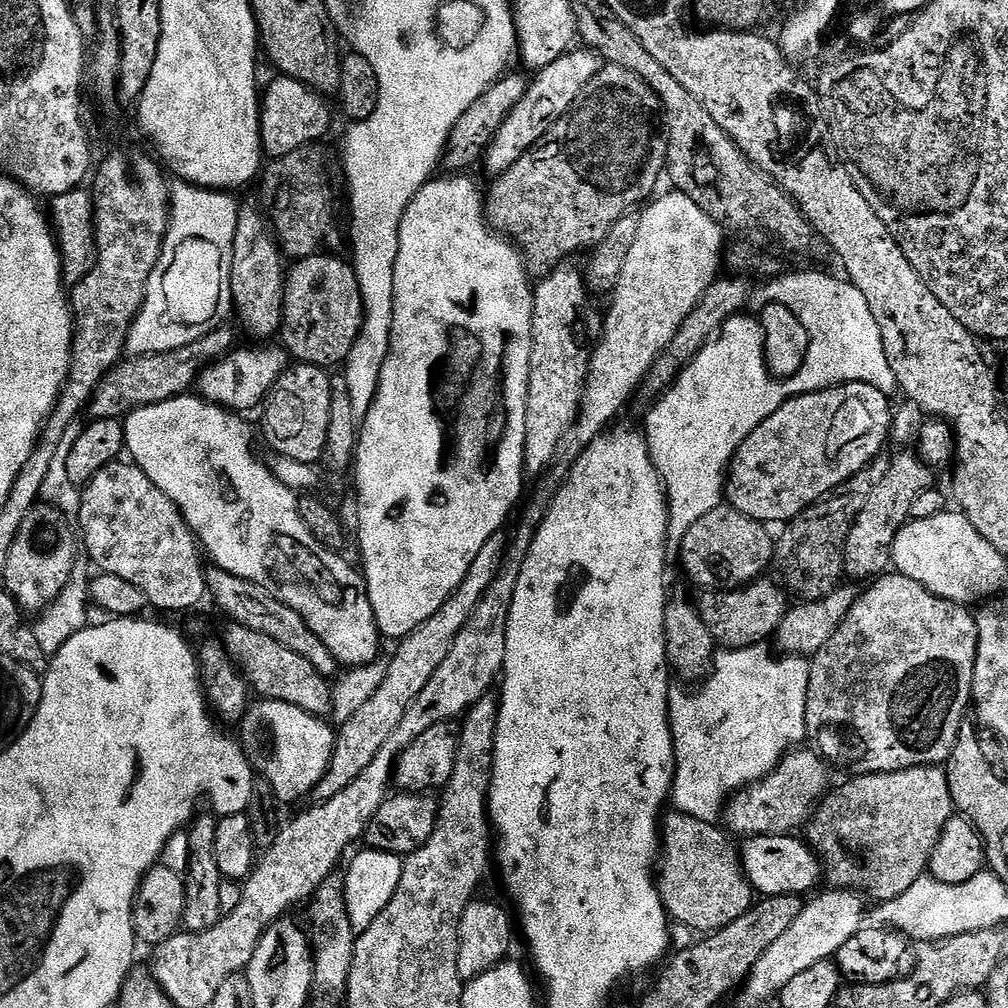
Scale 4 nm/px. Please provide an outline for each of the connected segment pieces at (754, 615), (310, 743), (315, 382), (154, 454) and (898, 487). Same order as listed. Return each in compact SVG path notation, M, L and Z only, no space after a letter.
M768 579L755 580L734 592L711 593L704 590L699 593L700 600L695 601L696 609L702 614L702 622L706 622L706 630L710 630L721 649L755 648L775 637L778 626L789 612L790 596L775 579Z
M263 698L249 703L246 714L239 717L238 724L238 739L244 753L253 769L263 780L270 782L276 800L284 805L292 804L303 796L311 797L318 782L322 782L334 754L336 732L333 725L327 719L298 710L298 706Z
M293 363L278 378L274 390L263 405L264 436L277 456L294 458L294 462L316 464L323 461L330 423L332 376L313 364Z
M185 394L139 408L125 417L124 446L127 455L132 455L129 456L131 463L137 464L142 474L146 474L146 478L179 508L188 529L215 567L262 586L262 590L274 594L278 602L290 606L290 610L297 612L306 626L322 638L326 650L334 654L337 665L349 670L374 663L381 655L382 637L363 575L357 569L355 572L341 553L322 546L322 542L306 530L297 493L282 486L271 467L256 457L252 449L252 428L244 420L247 419L237 413L228 413L199 395Z
M908 452L891 457L890 470L884 472L882 482L874 486L874 490L868 495L862 510L856 516L854 526L846 538L844 551L844 575L849 581L871 582L889 571L892 543L898 530L908 523L911 517L914 498L918 498L920 492L929 491L933 487L933 469L921 464L919 456Z

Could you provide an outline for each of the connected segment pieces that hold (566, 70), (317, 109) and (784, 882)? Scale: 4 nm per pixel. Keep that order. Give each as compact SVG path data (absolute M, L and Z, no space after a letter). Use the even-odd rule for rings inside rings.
M580 46L558 58L558 62L550 62L550 66L535 73L526 94L522 94L522 102L518 102L518 106L510 110L506 122L502 122L498 134L492 139L492 145L484 153L482 168L489 172L489 177L501 176L506 170L510 170L510 166L514 166L514 162L518 162L518 158L522 158L522 154L526 154L526 150L534 147L538 138L547 134L550 126L554 126L554 122L558 122L558 118L562 118L562 114L566 114L566 110L574 106L578 94L582 94L584 87L599 74L601 67L600 57Z
M277 75L262 92L260 101L260 147L268 158L294 154L307 144L323 141L332 124L332 112L323 95L289 76Z
M749 836L740 848L740 861L744 873L752 883L753 893L761 897L804 896L811 893L816 883L822 880L822 865L815 852L808 847L803 839L791 836Z

